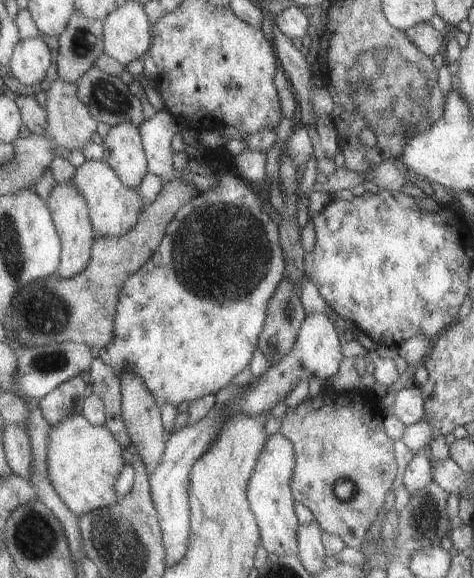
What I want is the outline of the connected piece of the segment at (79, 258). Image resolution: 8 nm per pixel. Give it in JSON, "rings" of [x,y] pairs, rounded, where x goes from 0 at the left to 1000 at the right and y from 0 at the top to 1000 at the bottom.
{"rings":[[[152,310],[139,317],[120,318],[97,353],[122,398],[124,410],[131,415],[131,453],[124,457],[116,478],[127,484],[162,479],[184,465],[184,460],[190,460],[196,427],[205,415],[198,393],[190,384],[190,362],[175,339],[156,322]]]}

